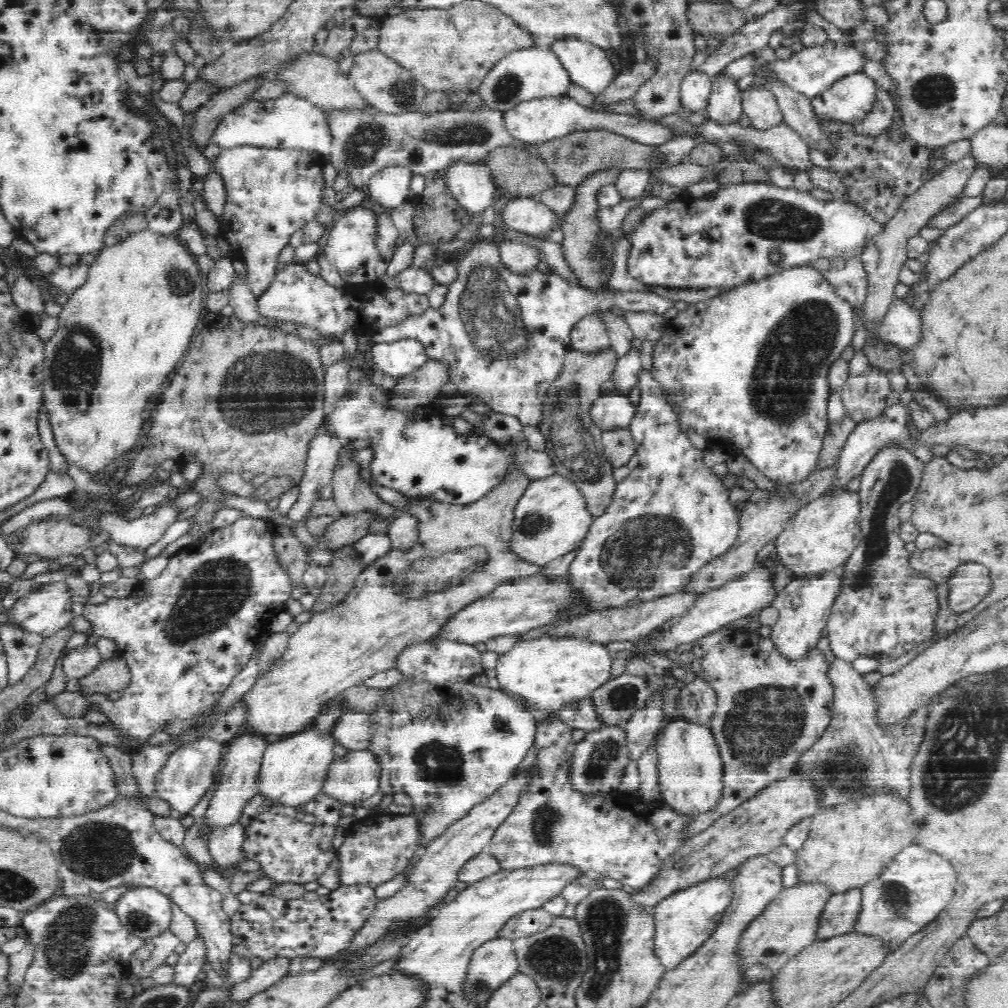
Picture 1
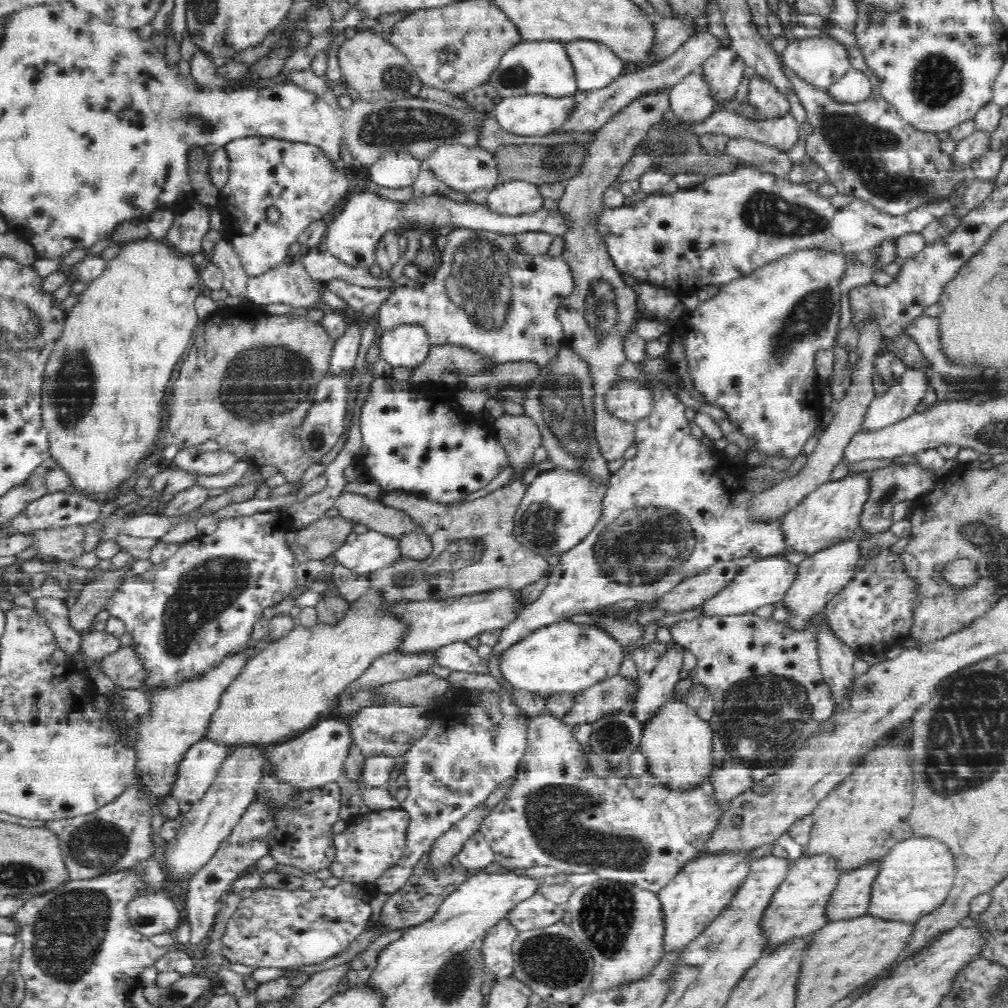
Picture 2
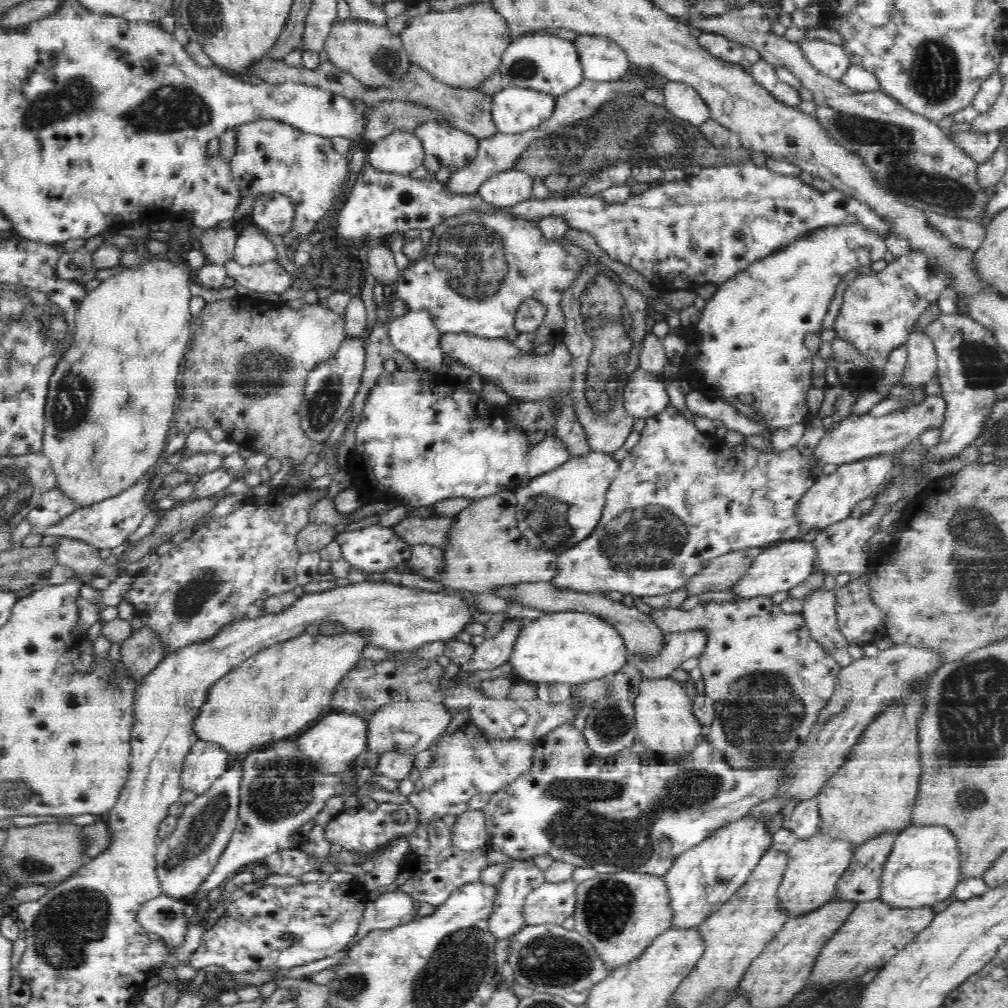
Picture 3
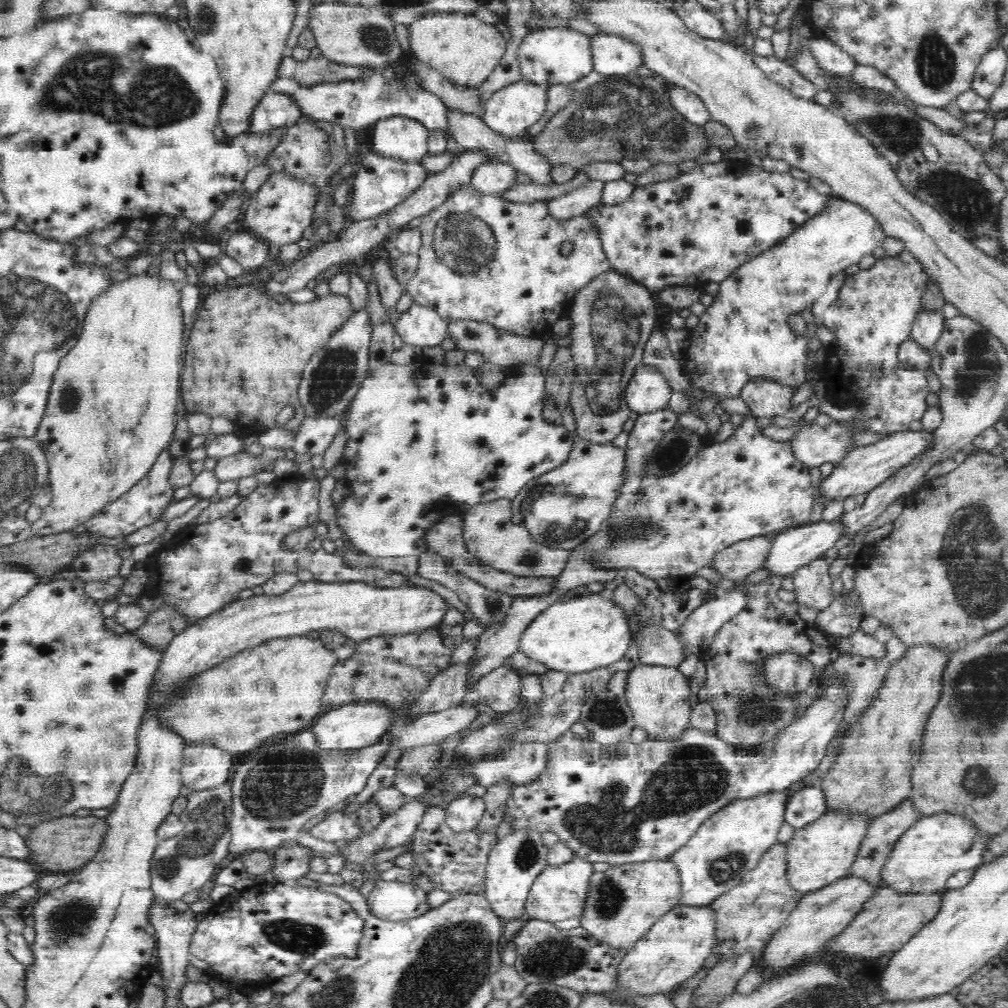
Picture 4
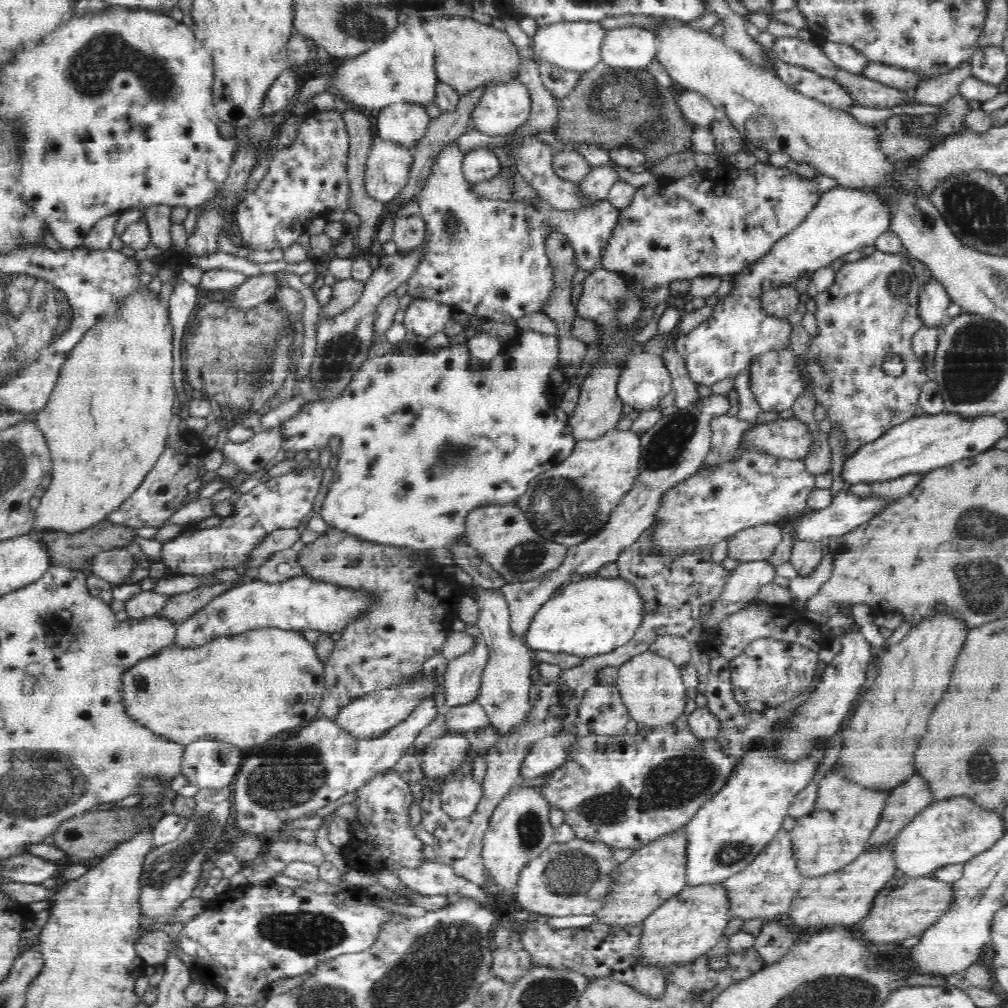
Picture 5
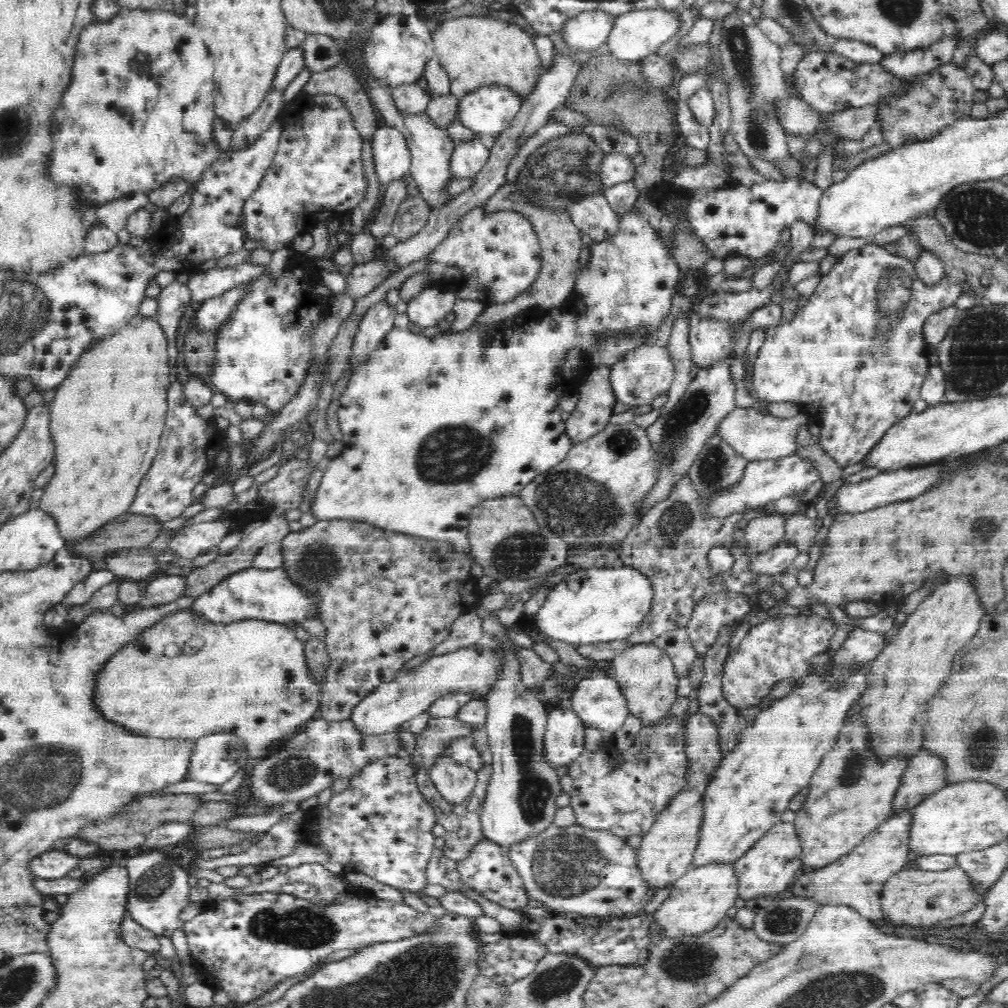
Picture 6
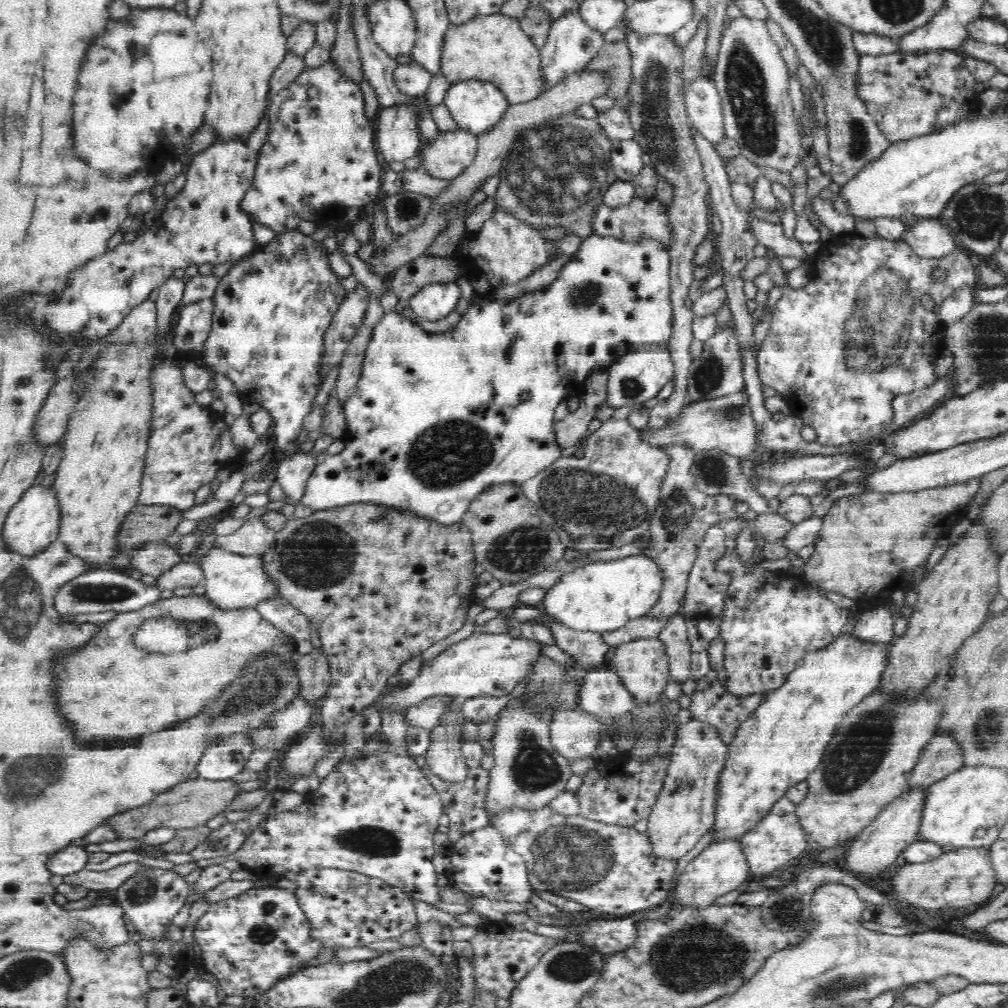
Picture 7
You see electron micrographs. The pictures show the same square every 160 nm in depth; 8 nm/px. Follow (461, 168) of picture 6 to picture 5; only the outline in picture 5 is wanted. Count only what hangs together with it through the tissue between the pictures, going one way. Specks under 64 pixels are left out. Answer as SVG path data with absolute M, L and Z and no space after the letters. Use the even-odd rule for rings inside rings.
M473 150L463 158L463 173L472 185L501 176L502 164L493 150Z

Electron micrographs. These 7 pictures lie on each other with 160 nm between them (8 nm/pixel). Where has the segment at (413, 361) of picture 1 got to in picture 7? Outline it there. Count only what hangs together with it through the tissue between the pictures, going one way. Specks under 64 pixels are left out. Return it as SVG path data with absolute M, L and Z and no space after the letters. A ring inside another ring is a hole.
M455 282L430 284L409 299L409 308L424 320L440 320L455 310L460 299L461 292Z

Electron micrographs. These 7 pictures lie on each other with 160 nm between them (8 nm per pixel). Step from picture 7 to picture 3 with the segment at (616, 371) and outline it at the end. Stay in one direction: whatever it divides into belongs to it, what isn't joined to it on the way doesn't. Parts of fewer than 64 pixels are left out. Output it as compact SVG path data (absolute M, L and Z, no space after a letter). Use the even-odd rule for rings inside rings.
M636 369L631 373L622 390L623 408L633 419L648 419L662 412L669 404L663 380L655 373Z

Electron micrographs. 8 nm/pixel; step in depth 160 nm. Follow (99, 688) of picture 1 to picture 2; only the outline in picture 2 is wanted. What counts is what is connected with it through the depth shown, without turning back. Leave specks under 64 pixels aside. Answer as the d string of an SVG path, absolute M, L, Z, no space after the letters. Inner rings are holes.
M121 646L114 654L103 658L99 664L102 674L112 680L116 688L140 688L144 671L132 647Z

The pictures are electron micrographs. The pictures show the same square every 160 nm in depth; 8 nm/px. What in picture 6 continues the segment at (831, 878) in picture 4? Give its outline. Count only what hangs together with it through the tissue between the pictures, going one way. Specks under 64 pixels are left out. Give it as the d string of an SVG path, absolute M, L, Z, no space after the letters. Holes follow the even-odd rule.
M856 714L846 720L841 728L837 736L837 744L833 746L831 752L826 754L808 787L810 792L806 804L796 813L794 826L798 839L800 839L800 845L802 845L802 862L805 870L808 868L821 869L837 863L843 856L849 855L854 848L859 847L871 832L882 826L891 816L894 796L896 796L908 763L905 760L890 760L879 768L868 750L866 729L864 729L860 714Z

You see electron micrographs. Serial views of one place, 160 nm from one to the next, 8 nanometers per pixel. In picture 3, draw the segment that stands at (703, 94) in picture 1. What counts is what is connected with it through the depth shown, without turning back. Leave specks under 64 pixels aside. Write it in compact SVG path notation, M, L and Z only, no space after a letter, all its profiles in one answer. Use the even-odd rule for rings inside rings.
M668 81L663 90L664 107L682 121L699 127L711 118L711 112L701 94L685 82Z

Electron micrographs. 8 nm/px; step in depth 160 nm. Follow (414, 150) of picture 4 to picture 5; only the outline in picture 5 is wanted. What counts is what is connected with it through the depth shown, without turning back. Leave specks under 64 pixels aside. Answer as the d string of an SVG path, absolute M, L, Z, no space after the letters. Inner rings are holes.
M395 104L375 114L373 132L376 138L394 143L409 151L429 130L430 117L424 107L410 104Z

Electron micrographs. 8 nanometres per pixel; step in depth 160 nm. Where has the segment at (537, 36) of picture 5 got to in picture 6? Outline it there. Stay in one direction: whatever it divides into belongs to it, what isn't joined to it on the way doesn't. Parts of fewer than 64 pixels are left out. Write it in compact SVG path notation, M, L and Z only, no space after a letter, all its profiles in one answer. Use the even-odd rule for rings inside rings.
M600 11L583 12L564 22L558 30L569 53L590 54L596 50L604 50L614 19Z

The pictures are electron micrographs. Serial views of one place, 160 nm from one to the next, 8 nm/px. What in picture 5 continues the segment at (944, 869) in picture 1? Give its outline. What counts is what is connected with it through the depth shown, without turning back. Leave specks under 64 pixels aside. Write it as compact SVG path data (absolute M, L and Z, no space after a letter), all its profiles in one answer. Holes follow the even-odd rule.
M958 797L928 806L914 818L892 844L892 861L896 876L912 880L936 879L936 872L951 864L969 863L990 850L1004 835L1000 815L983 812L966 797Z

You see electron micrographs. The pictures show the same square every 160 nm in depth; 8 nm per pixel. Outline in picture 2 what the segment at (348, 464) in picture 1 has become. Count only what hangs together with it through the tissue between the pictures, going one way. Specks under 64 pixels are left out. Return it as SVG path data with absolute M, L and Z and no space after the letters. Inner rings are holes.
M342 490L335 502L339 515L362 523L368 529L381 532L384 535L397 537L402 532L421 530L413 523L404 511L386 506L379 500L370 500L366 496Z

